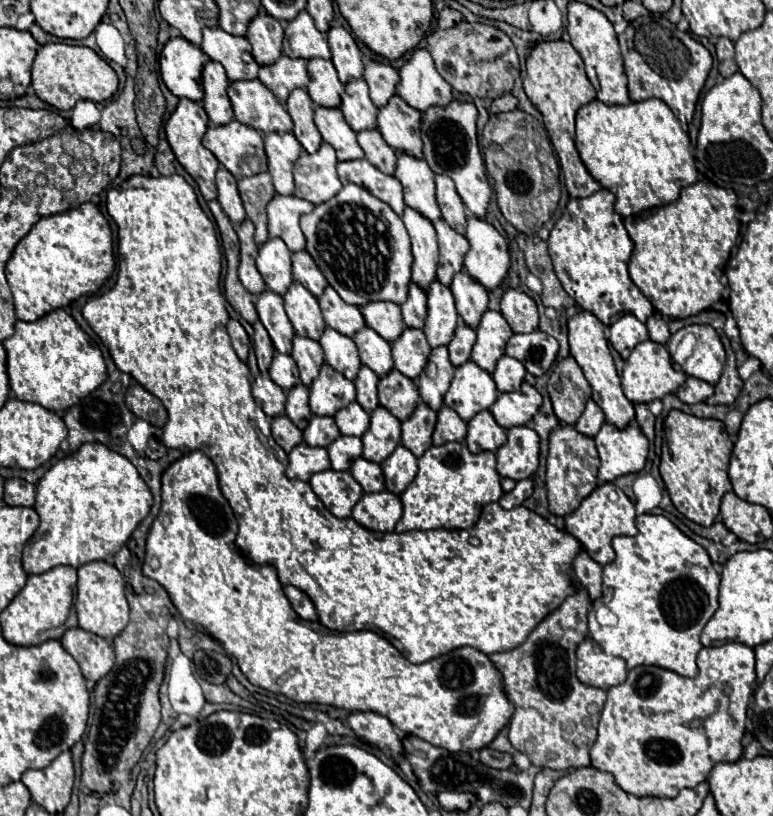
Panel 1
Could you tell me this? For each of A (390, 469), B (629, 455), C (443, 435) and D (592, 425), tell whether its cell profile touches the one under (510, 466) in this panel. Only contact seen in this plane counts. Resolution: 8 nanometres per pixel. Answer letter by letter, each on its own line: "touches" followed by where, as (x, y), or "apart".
A: apart
B: apart
C: apart
D: apart

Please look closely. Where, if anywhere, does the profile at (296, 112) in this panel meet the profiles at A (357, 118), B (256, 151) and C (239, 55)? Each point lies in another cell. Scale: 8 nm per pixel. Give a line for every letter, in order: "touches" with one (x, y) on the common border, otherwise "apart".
A: apart
B: apart
C: apart

